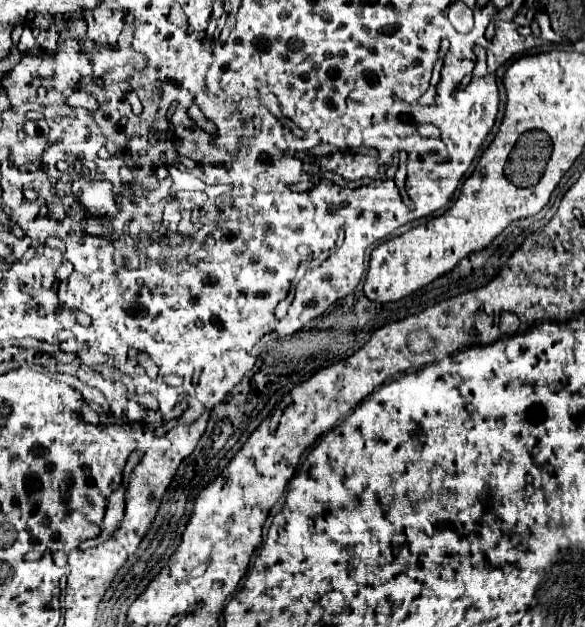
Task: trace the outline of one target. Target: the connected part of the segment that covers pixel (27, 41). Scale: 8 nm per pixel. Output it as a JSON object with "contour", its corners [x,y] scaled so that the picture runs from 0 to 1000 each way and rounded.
{"contour":[[[46,38],[31,69],[32,81],[44,83],[56,78],[60,75],[62,65],[63,62],[58,59],[55,49],[50,49],[50,38]]]}

